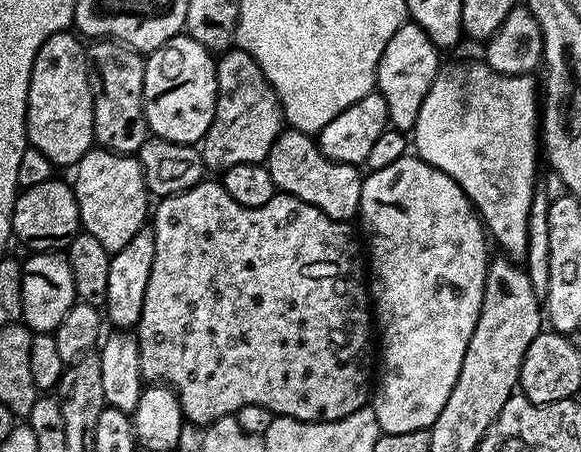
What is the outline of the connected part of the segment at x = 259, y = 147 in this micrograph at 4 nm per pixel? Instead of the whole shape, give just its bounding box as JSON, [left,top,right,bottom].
[199,49,285,173]

